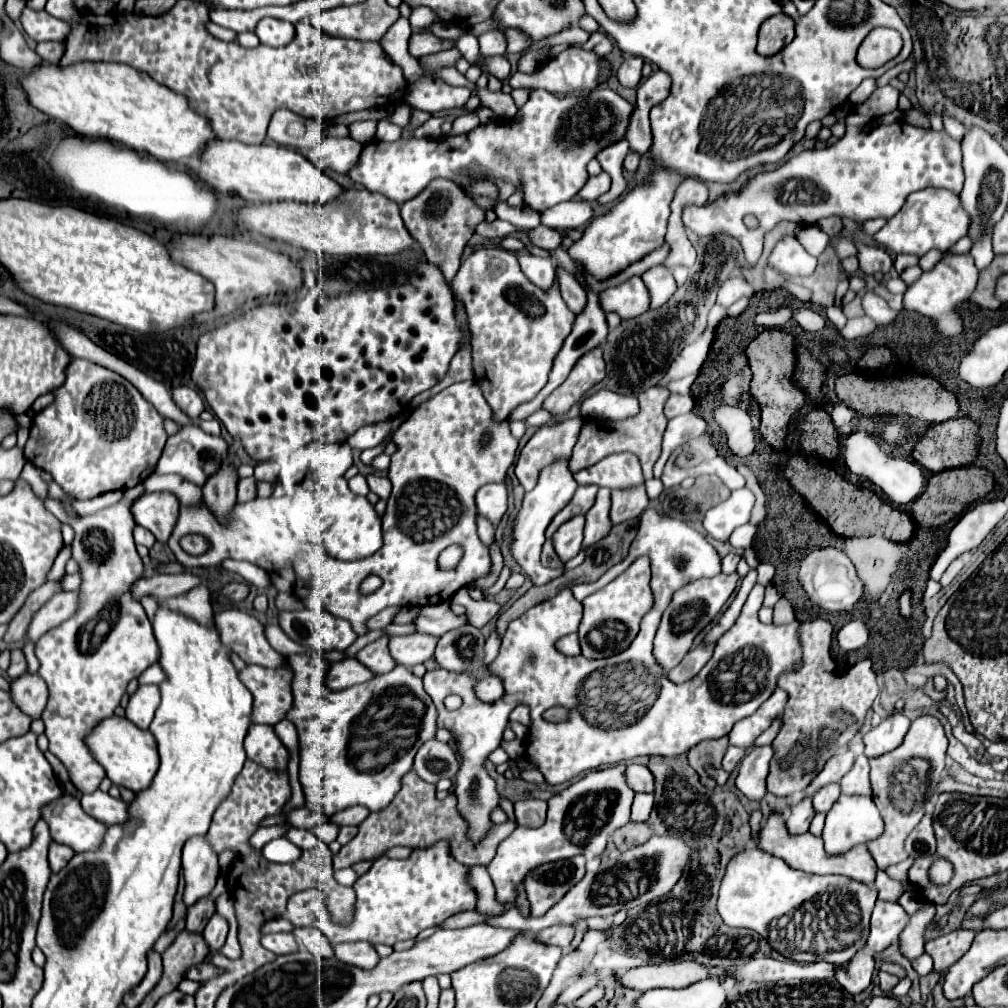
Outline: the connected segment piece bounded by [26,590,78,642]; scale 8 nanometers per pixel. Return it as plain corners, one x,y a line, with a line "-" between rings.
78,590
74,592
60,592
56,594
50,602
46,602
34,616
26,640
36,642
36,638
40,638
40,634
60,626
60,622
68,620
72,614
76,614
76,606
78,606

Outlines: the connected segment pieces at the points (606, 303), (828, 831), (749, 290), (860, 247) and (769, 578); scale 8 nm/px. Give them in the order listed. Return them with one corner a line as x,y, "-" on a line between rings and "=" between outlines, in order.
632,276
614,288
602,290
598,294
598,300
606,314
616,312
620,318
636,318
644,314
650,304
648,290
640,276
=
842,794
826,816
826,826
822,832
824,848
828,854
842,854
842,852
848,852
856,844
866,844
868,840
878,838
882,834
882,830
884,830
884,822
882,822
878,808
874,806
870,796
846,796
846,794
=
728,278
720,290
718,290
718,304
730,306
740,298
750,298
754,294
754,288
744,278
=
854,240
854,246
858,250
858,260
860,260
860,270
870,276
874,272
890,272
892,268
892,258
890,254
880,248
880,246
866,246
858,240
=
761,562
756,568
756,572
758,573
757,582
760,582
762,586
768,586
773,581
774,566
771,564

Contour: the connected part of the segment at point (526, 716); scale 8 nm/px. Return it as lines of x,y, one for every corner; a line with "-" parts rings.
524,704
516,706
512,710
512,714
510,714
510,720
512,722
522,722
524,726
528,726
530,724
530,710
528,710
528,706
524,706

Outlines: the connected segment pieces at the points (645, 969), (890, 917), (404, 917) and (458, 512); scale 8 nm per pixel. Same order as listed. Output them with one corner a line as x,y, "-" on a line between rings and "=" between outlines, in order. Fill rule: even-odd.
688,960
688,962
674,962
674,964
638,966
638,968
624,972
622,976
620,974
616,976
616,980
624,988
634,988
634,990
650,990
650,988
660,988
660,986
662,988
684,988
704,978
726,982
728,970
716,968
716,966
704,966
694,960
=
876,900
870,924
870,940
866,946
870,946
872,952
882,952
884,948
888,948
898,940
906,924
908,914
898,902
=
446,842
424,850
412,850
408,860
392,860
380,856
372,862
372,868
358,876
356,890
356,914
348,926
334,924
324,904
320,890
304,890
290,896
286,918
294,926
314,926
326,934
330,944
368,940
372,944
396,944
400,940
416,938
422,930
442,924
452,914
474,910
476,892
468,886
464,876
468,868
452,858
=
464,380
444,388
440,394
412,410
394,432
394,442
398,450
392,456
388,470
392,494
382,516
384,546
370,558
344,562
320,548
308,546
308,542
292,544
292,536
282,528
286,524
282,518
284,512
276,510
278,504
284,504
282,500
294,500
290,496
256,496
244,504
236,502
236,510
232,510
232,526
224,526
224,522
208,510
206,502
200,502
198,506
182,506
168,546
178,562
188,568
220,566
226,558
232,558
276,572
292,562
296,570
294,590
298,598
348,620
358,636
368,632
366,620
386,606
428,606
448,602
454,592
484,578
492,568
488,548
482,544
476,530
474,494
486,482
506,480
506,472
516,458
518,440
510,434
508,422
496,424
492,420
492,410
476,382
-
484,432
492,434
488,446
480,444
-
194,532
204,534
212,542
212,548
200,558
186,554
178,544
182,536
-
452,544
458,544
464,550
462,560
454,570
440,570
438,556
-
370,574
380,576
382,586
372,594
362,594
360,584

